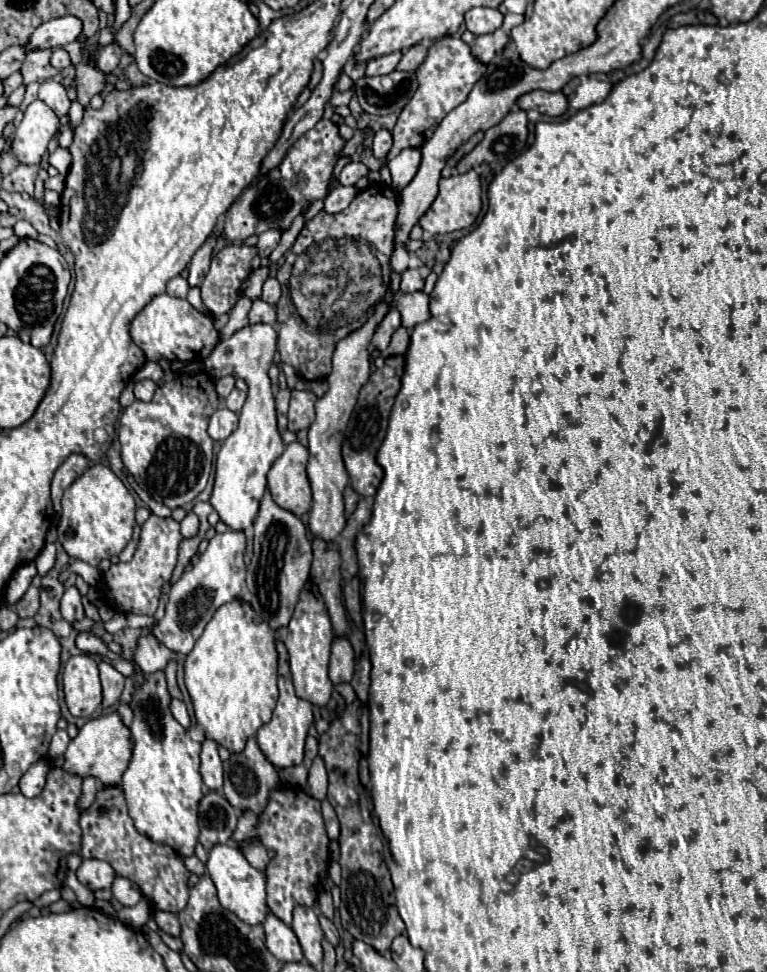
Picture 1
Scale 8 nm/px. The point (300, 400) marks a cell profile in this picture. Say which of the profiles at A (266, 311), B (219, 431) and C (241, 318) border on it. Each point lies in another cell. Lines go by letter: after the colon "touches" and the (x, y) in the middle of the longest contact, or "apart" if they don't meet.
A: apart
B: apart
C: apart

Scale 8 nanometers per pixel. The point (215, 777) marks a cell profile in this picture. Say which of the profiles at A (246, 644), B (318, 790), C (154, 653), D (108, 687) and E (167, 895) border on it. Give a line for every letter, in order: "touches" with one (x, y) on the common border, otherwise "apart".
A: touches (212, 740)
B: apart
C: apart
D: apart
E: apart

